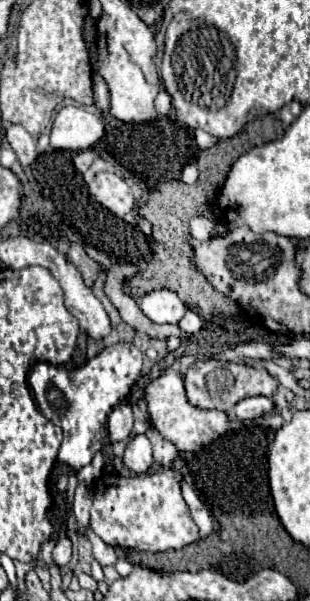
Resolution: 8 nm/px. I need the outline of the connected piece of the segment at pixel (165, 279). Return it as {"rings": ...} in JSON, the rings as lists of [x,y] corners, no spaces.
{"rings":[[[273,114],[261,116],[257,120],[247,122],[247,126],[243,128],[243,132],[239,132],[235,138],[227,138],[227,140],[219,140],[215,146],[205,150],[205,158],[201,156],[197,160],[199,166],[199,180],[193,186],[187,186],[183,182],[163,182],[157,184],[155,190],[149,192],[147,204],[139,206],[139,214],[149,220],[153,224],[153,240],[155,240],[155,250],[153,250],[153,258],[147,262],[147,268],[143,272],[137,272],[131,280],[127,280],[123,284],[123,290],[127,290],[129,296],[139,298],[145,292],[157,290],[157,288],[169,288],[173,292],[179,294],[179,298],[183,300],[183,304],[191,310],[195,310],[199,316],[207,316],[207,322],[217,322],[221,324],[225,330],[237,332],[241,330],[247,320],[243,316],[243,312],[237,308],[235,304],[235,312],[233,312],[233,300],[229,300],[225,294],[217,292],[207,280],[205,276],[191,264],[191,244],[189,244],[189,216],[201,214],[201,216],[209,216],[215,218],[215,196],[221,188],[221,180],[225,180],[225,172],[229,172],[229,164],[233,164],[233,160],[237,160],[237,156],[241,156],[241,152],[247,152],[253,144],[265,144],[269,140],[277,140],[277,136],[281,136],[281,132],[285,130],[283,122],[279,118],[275,118]]]}

